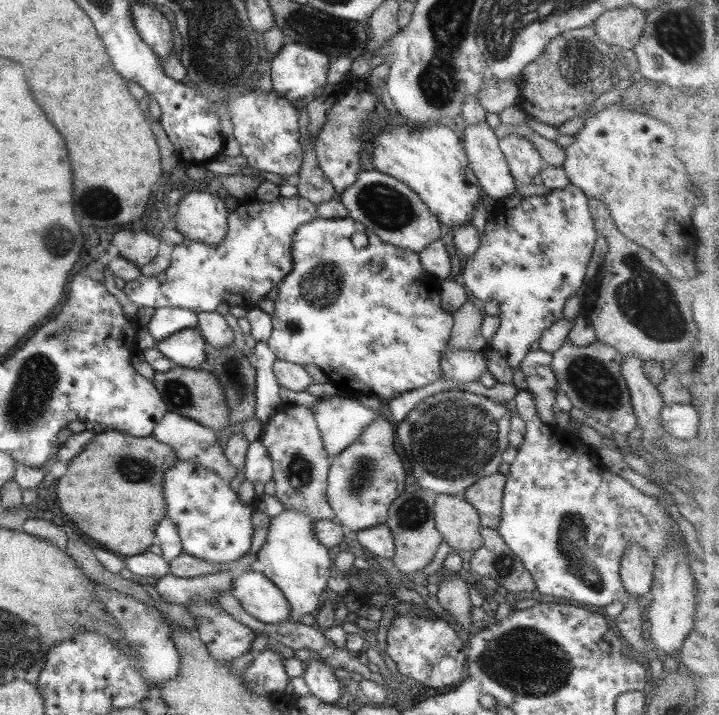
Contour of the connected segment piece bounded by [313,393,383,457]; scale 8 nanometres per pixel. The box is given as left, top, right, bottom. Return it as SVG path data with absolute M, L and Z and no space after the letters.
M343 393L342 397L324 397L318 401L313 412L324 450L330 457L354 444L360 433L381 414L381 409L374 411L348 393Z

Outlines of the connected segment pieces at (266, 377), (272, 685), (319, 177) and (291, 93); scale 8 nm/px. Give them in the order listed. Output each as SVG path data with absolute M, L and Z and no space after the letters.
M256 341L252 352L254 358L257 358L253 364L256 370L255 418L263 426L284 402L279 395L280 385L273 373L277 356L270 350L267 341Z
M272 644L253 654L251 663L242 674L245 685L260 696L271 697L284 691L291 679L284 668L284 657L270 649Z
M301 137L301 143L305 153L300 172L294 179L299 189L299 195L313 202L316 206L337 198L331 184L327 180L327 176L320 168L316 151L310 145L311 142L309 139L305 140Z
M286 42L270 62L274 92L290 102L298 102L310 94L316 94L316 90L327 84L326 76L331 62L326 53L308 48L303 44Z

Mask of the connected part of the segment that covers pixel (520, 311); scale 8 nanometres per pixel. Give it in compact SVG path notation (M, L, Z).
M568 183L564 188L551 189L544 195L524 197L517 207L497 204L493 208L492 218L485 224L476 252L463 260L459 280L470 297L475 296L484 303L492 300L498 302L500 326L488 342L488 349L498 350L512 369L520 366L530 351L530 344L539 342L544 329L563 318L566 300L581 293L598 237L588 201L589 198L580 188Z

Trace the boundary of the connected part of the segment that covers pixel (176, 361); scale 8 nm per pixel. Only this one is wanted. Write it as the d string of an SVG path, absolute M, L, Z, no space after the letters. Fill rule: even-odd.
M198 328L179 330L156 343L156 348L174 365L184 368L203 368L209 351L207 342Z

